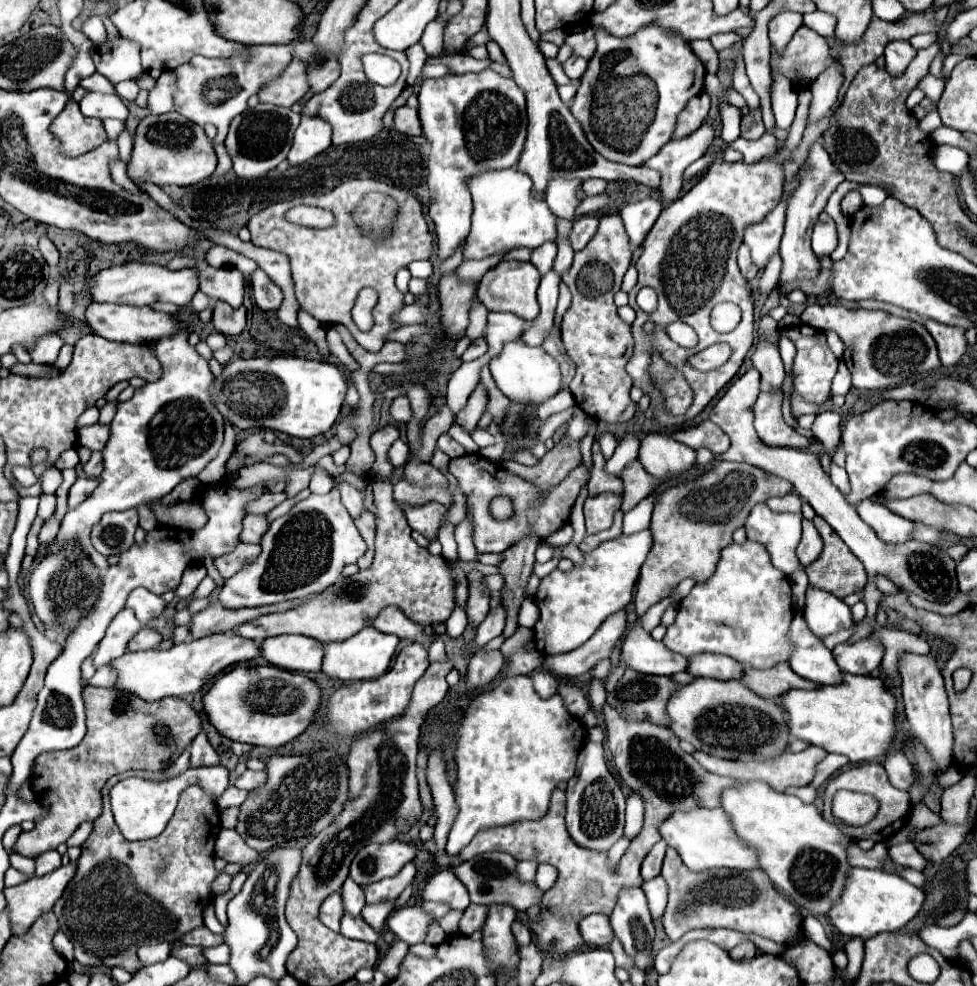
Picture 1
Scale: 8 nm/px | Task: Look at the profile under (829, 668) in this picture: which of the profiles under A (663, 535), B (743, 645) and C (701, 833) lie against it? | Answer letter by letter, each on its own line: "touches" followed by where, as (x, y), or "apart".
A: apart
B: touches (788, 638)
C: apart

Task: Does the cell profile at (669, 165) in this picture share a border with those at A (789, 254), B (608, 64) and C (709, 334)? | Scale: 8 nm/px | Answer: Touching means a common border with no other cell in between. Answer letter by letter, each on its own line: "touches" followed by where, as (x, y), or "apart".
A: apart
B: touches (657, 151)
C: touches (672, 201)

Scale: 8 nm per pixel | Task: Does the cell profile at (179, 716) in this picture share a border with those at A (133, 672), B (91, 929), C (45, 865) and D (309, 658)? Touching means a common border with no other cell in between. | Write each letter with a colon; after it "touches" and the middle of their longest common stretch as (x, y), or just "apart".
A: touches (145, 699)
B: touches (100, 794)
C: touches (44, 851)
D: apart

